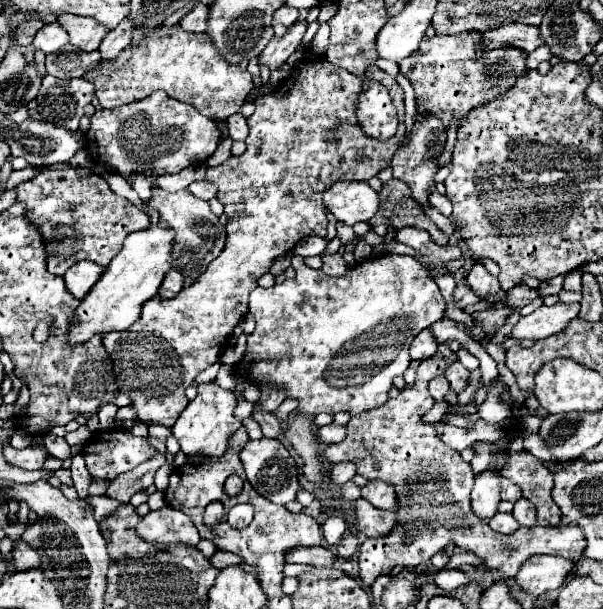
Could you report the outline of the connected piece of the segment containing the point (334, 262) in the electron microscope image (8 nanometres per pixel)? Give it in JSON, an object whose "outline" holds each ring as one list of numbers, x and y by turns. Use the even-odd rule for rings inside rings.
{"outline":[[332,254,332,256,324,256,324,266,322,272,326,272,328,276,344,276,344,272,348,270,348,264,344,262,344,258,340,254]]}

